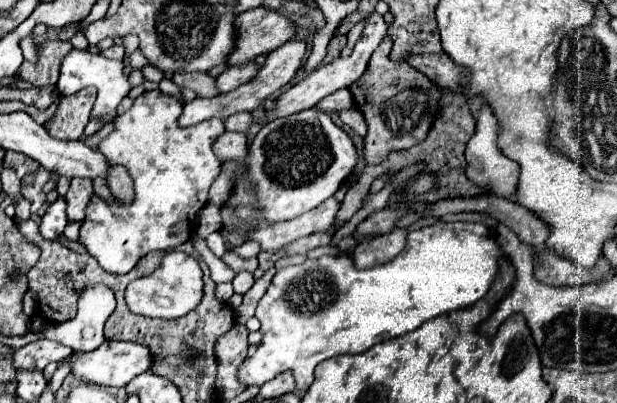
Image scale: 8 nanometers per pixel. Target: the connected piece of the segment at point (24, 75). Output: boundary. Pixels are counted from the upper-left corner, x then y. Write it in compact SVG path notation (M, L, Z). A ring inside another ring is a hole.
M47 39L41 43L41 49L37 51L37 61L23 61L23 65L17 69L19 79L29 81L33 87L45 87L45 85L55 85L57 83L61 59L71 51L71 43L67 41L57 41L57 39Z

